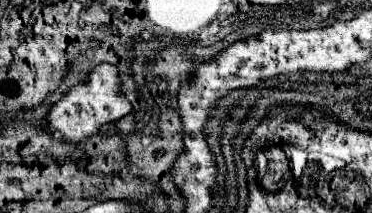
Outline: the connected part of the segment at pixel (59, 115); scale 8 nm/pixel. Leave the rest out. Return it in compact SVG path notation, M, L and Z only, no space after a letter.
M103 63L91 71L87 85L73 87L57 105L53 105L53 109L49 113L47 131L51 131L51 133L63 131L63 137L67 141L79 141L81 137L91 137L93 133L97 133L99 125L117 121L123 115L127 115L129 111L131 111L131 103L119 91L117 67Z

